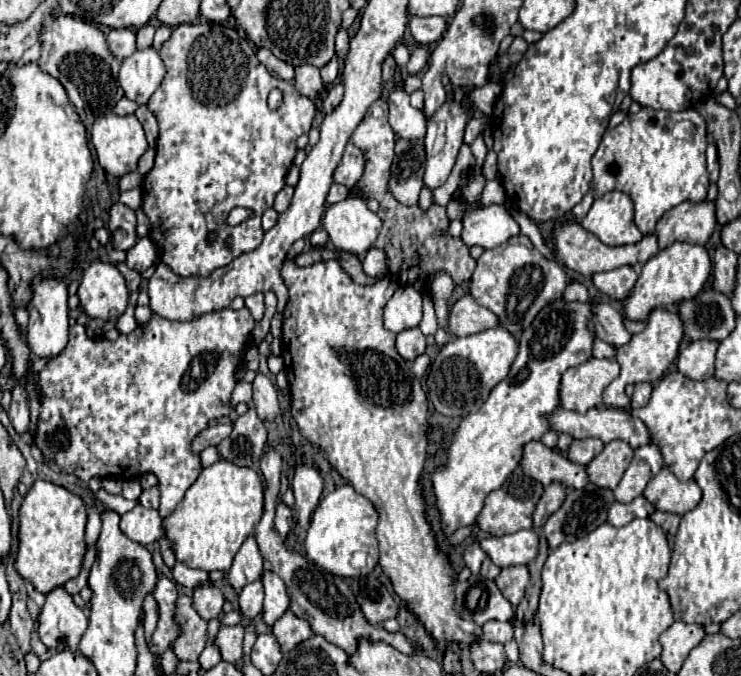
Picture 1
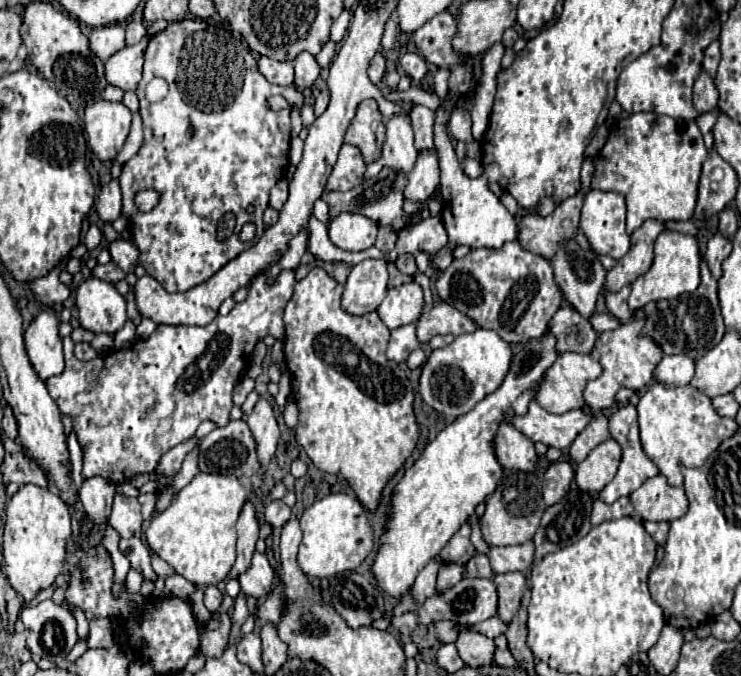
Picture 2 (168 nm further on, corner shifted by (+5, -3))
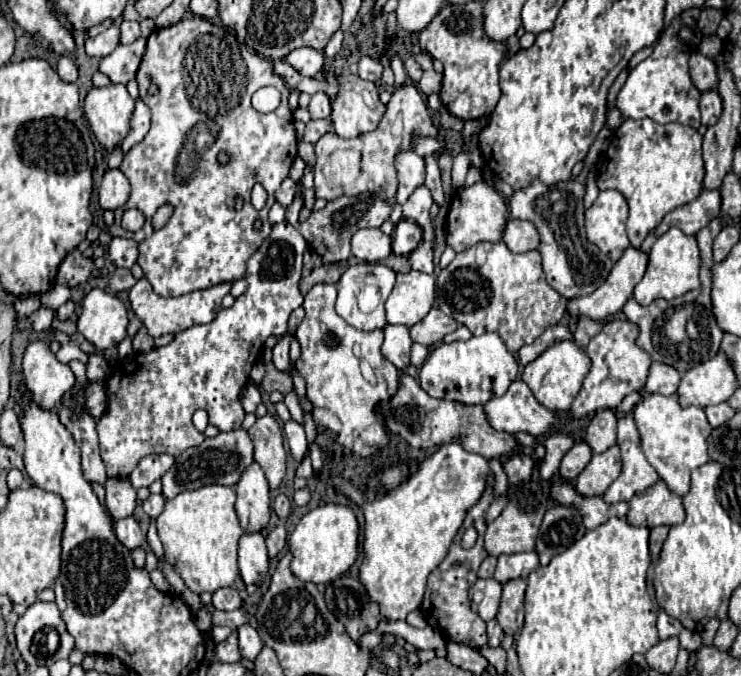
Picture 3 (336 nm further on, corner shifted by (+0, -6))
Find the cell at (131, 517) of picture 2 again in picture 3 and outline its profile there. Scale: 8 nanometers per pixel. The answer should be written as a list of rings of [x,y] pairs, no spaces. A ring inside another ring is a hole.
[[[107,479],[105,491],[107,491],[107,507],[113,519],[119,521],[133,515],[137,507],[137,493],[131,487],[129,479]]]

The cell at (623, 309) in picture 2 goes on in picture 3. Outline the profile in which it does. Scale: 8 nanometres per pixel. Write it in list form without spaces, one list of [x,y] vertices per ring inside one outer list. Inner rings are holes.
[[[713,219],[703,231],[699,231],[697,235],[697,243],[699,243],[699,251],[701,256],[701,270],[700,270],[700,289],[693,291],[693,301],[685,301],[683,297],[679,299],[673,299],[673,301],[655,301],[651,303],[649,307],[641,307],[639,303],[635,303],[633,297],[627,299],[625,307],[623,307],[623,313],[629,321],[637,323],[639,325],[639,331],[641,335],[637,337],[637,345],[643,347],[653,361],[659,361],[659,363],[665,363],[665,365],[673,365],[677,367],[679,371],[689,371],[691,367],[695,367],[697,363],[701,361],[707,361],[709,359],[709,343],[711,343],[711,357],[715,357],[719,353],[719,345],[721,345],[721,339],[723,339],[723,331],[721,327],[717,325],[715,321],[715,315],[713,315],[713,303],[711,303],[711,267],[713,267],[713,241],[715,237],[719,235],[721,231],[721,223],[719,219]],[[683,313],[683,319],[685,319],[685,331],[683,331],[683,337],[673,337],[673,331],[669,329],[673,319],[677,319],[675,315],[681,315]],[[661,315],[661,321],[657,321]],[[679,341],[679,343],[677,343]]]

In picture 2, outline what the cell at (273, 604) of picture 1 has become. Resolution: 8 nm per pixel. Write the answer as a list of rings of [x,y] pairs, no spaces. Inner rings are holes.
[[[254,550],[252,564],[250,564],[250,568],[246,572],[242,572],[238,576],[238,582],[240,582],[240,588],[242,588],[244,594],[252,594],[252,596],[260,598],[270,590],[272,576],[274,576],[274,570],[268,564],[266,556],[262,552]]]

